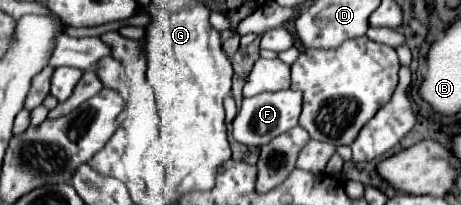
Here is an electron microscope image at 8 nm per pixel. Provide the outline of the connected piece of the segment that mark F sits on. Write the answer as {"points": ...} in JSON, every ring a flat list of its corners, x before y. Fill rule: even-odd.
{"points":[[278,90,278,92,262,92,252,98,244,98,242,108,238,116,234,118,232,136,246,146,264,146,272,138,280,136,282,132,288,132,298,124,302,112,302,92,298,90]]}

